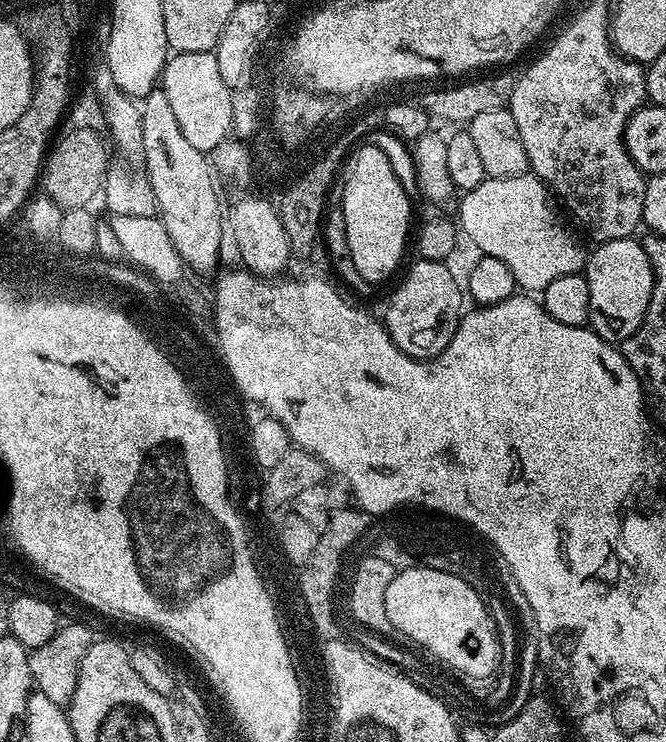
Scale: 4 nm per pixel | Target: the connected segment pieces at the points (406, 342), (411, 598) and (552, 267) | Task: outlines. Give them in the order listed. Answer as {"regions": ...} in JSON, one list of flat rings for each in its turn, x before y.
{"regions":[[[421,259,415,263,405,274,404,281,393,290,388,300,388,309,382,315,382,323,400,352,405,352,415,360,433,360,442,354,442,350,446,350,450,338,454,338,466,308,466,296,461,281,460,284,456,281,447,263]],[[406,569,396,573,394,582,386,589,386,618,409,641,421,644,429,657,442,658,455,668,464,668,464,672,484,676,492,668,492,628,484,628,484,622,492,616,489,605,484,605,485,597,475,591,461,576,446,577,439,570]],[[531,174,506,178,493,176,484,179,474,190,463,193,462,199,458,224,463,235,465,232,476,243,477,253,501,260,525,293,543,293,544,288,557,278,583,273,586,248,560,221,552,205,553,193,543,180]]]}

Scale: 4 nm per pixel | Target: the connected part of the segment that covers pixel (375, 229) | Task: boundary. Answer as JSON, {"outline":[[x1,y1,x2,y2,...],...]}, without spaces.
{"outline":[[376,144,358,148,343,165,344,197,339,197,338,203,344,209,350,258,354,258,354,266,365,282,376,286,395,274,404,256,404,243,410,240,408,223,412,220,412,204,391,158]]}

